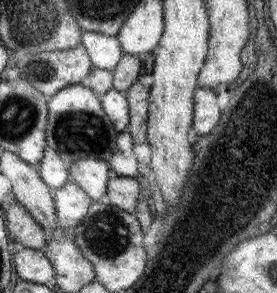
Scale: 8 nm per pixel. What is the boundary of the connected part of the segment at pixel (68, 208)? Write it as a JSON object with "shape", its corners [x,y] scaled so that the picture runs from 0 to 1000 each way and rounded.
{"shape":[[[249,614],[217,645],[181,645],[191,666],[202,754],[220,778],[256,785],[318,734],[321,703],[339,689],[267,621]]]}

